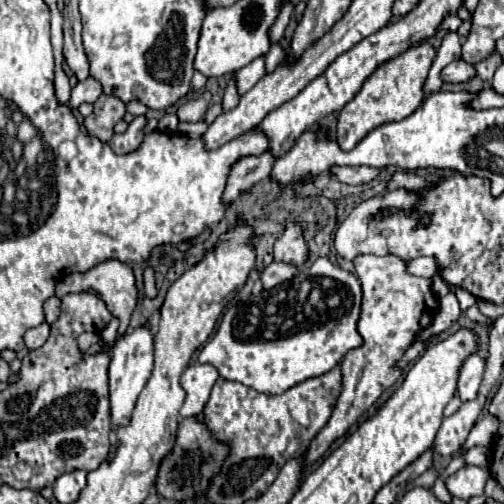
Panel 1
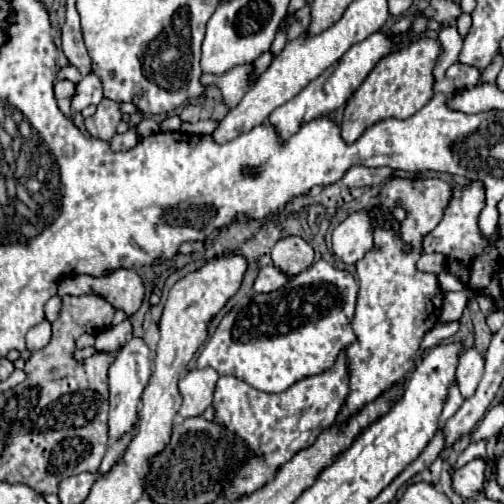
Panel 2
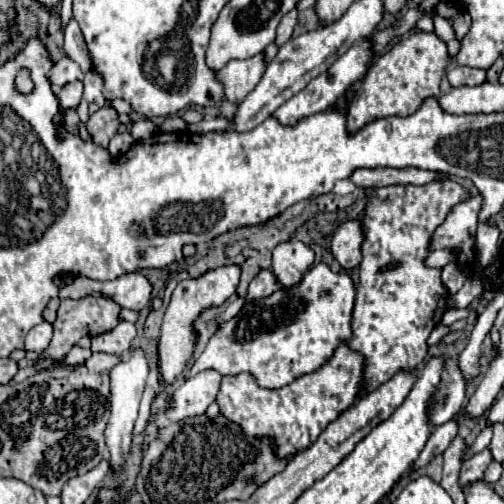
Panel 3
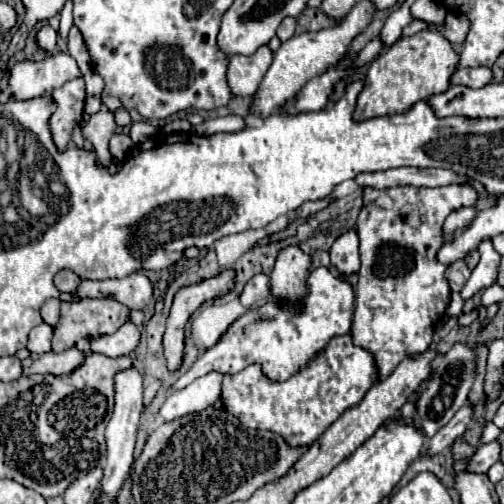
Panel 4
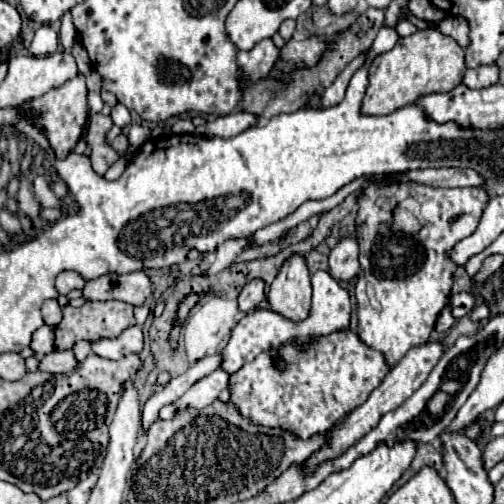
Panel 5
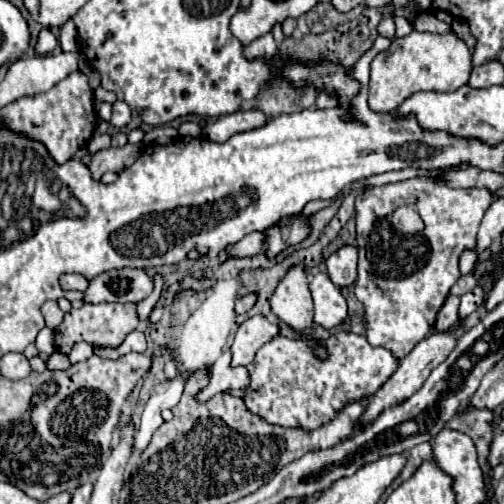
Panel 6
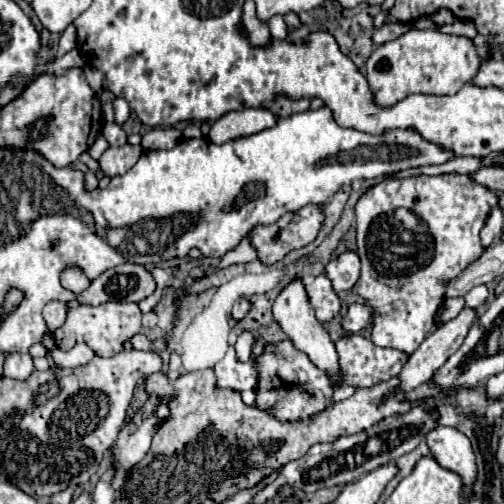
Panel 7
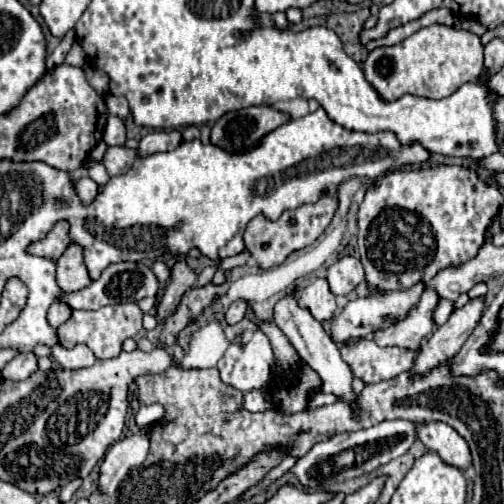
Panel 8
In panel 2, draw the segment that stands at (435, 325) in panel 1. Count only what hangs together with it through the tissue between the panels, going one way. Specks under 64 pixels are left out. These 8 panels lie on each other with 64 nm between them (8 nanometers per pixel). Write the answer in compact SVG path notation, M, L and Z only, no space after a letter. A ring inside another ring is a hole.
M462 288L460 292L446 292L444 296L444 306L442 306L442 314L440 314L440 322L454 322L462 316L466 304L468 304L468 296L476 294L472 292L472 288Z

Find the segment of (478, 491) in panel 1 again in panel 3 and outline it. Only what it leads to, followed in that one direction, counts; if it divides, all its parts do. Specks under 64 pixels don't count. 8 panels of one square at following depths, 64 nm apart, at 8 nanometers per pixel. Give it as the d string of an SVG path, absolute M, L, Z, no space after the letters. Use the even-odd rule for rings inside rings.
M484 448L482 452L474 454L472 458L468 458L464 464L462 464L462 472L460 472L460 486L466 486L470 482L476 482L484 476L484 470L490 466L492 462L492 452L490 448Z

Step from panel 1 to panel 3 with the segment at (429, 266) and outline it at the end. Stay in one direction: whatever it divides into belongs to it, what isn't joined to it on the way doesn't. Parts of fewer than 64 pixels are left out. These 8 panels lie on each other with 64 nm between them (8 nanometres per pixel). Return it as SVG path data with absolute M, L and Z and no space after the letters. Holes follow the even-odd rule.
M434 250L428 258L426 258L426 264L428 266L434 266L434 268L444 268L448 262L454 262L456 256L452 256L452 250Z

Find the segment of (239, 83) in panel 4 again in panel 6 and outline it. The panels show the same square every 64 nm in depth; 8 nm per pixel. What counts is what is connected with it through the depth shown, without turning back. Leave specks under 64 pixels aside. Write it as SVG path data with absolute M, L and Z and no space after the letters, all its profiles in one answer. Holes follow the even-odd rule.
M264 34L264 36L258 36L256 40L252 40L252 44L248 44L244 48L244 54L246 58L266 58L270 60L274 54L276 54L276 42L272 38L272 34Z

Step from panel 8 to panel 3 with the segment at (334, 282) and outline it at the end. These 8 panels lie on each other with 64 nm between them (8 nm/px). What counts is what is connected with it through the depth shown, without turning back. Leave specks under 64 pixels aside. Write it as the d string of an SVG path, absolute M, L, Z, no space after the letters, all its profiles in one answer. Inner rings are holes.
M348 220L336 230L336 234L332 238L330 252L344 270L352 270L362 260L360 246L362 246L360 220Z

